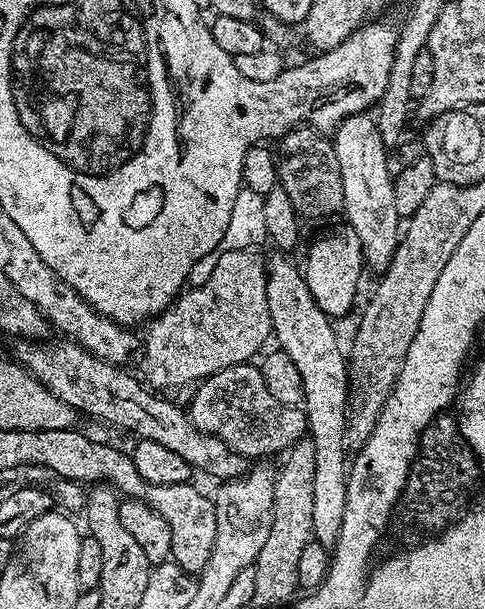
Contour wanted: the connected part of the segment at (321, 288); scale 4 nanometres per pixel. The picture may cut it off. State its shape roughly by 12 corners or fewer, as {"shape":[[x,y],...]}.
{"shape":[[347,224],[308,250],[304,280],[330,318],[358,292],[364,253]]}

